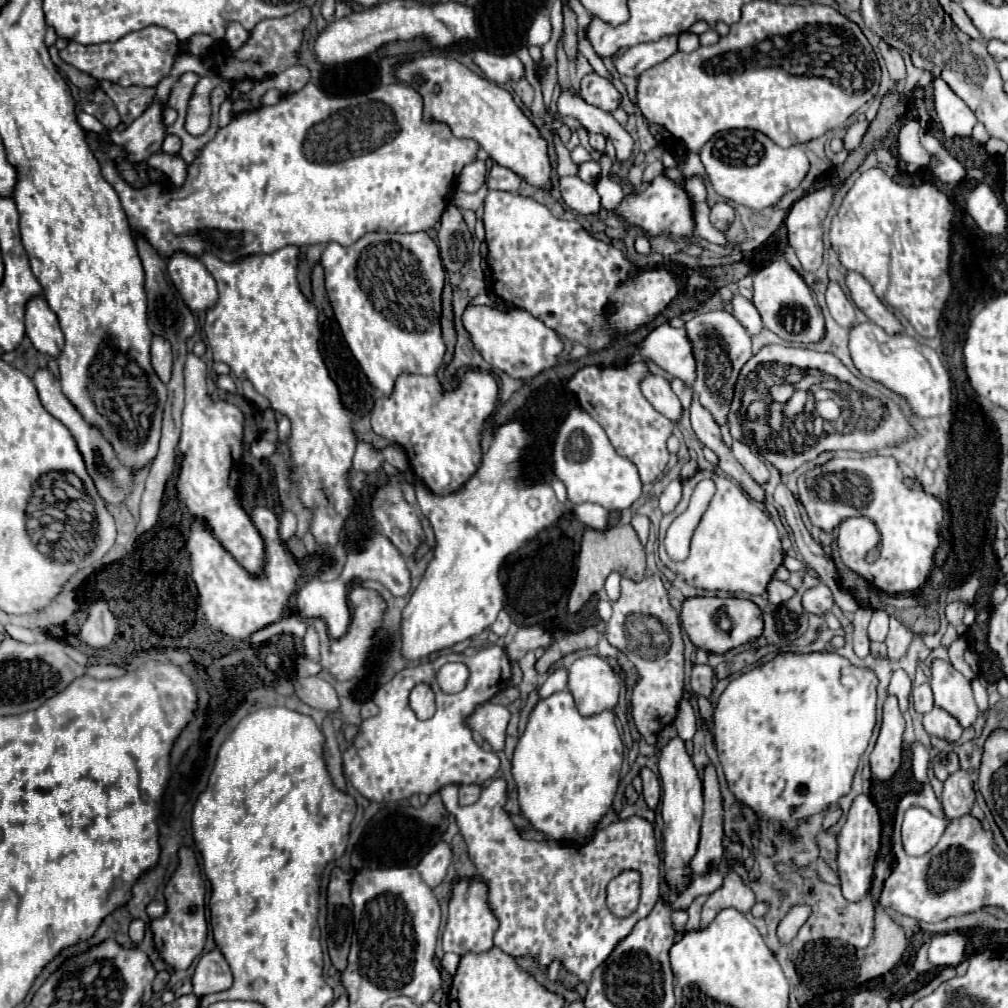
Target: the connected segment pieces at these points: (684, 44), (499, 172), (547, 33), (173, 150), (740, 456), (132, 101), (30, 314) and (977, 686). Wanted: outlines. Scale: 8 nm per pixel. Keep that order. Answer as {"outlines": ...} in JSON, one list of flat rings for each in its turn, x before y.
{"outlines":[[[683,33,679,37,679,49,681,51,695,51,699,47,699,35,693,35,693,33]],[[497,163,491,167,489,179,487,179,489,189,501,189,501,191,515,193,519,189,519,183,521,183,521,177,515,171,511,171,503,165,497,165]],[[539,13,529,29,529,45,545,45,551,39,551,21,547,15]],[[167,135,165,141,163,141,163,145,161,145,161,151,163,151,163,153,177,155,179,149,181,149,181,141,179,141,179,137,175,137,175,135]],[[733,441,733,443,731,443,731,453,733,453,733,457,743,465,743,469,745,469,757,483,763,485,763,483,769,479,769,469,767,469,763,457,757,455,757,453,753,453,745,443]],[[103,81,101,89,113,99,125,127,131,125,151,105,153,95,155,95,155,89,143,89,135,85,123,89,121,85,115,85,109,81]],[[35,297,27,303,25,311,25,327,27,337,33,347,49,357,59,357,63,349,63,333,59,329,55,313,51,313,47,301,43,297]],[[975,677,975,679,971,681,971,687,973,687,973,693,975,693,975,701,977,701,979,709,985,713,985,711,987,711,987,691,985,691,985,687,981,685,979,677]]]}

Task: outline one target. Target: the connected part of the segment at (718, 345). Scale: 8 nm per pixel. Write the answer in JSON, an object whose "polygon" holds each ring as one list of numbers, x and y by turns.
{"polygon":[[709,311,705,315,695,315,685,323,687,339,693,349,693,357,697,363,697,379,691,385,703,407,711,411,719,425,727,421,727,409,733,397,733,387,741,367,749,361,751,353,751,339,745,327,731,315,729,311]]}

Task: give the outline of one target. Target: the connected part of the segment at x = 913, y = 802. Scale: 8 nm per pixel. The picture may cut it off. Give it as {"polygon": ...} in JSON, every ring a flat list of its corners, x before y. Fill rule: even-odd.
{"polygon":[[927,785,925,789,921,789,919,793,907,793,899,805,897,805,897,817,895,819,901,819,903,813,911,807,923,807,927,811,931,811,933,815,943,815,943,809,941,809,941,803,937,801,933,789]]}

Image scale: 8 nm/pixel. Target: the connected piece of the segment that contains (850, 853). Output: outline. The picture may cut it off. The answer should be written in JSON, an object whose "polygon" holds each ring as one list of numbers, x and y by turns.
{"polygon":[[859,795,853,803,851,809,847,813,847,819,837,835,837,866,839,879,841,879,841,889,843,895,849,901,861,901,869,889,871,889,871,881,873,881,873,867,875,867,875,859,877,859,877,851,880,847,881,837,881,821,879,821,879,811,875,807,875,803,865,797]]}

